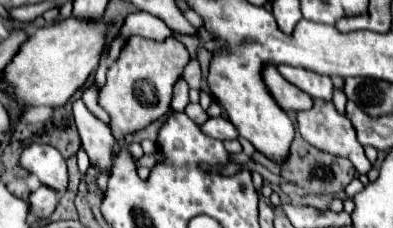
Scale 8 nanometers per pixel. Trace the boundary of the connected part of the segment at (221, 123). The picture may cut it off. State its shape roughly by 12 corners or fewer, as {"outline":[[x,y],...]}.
{"outline":[[226,116],[210,118],[202,130],[218,140],[236,140]]}

